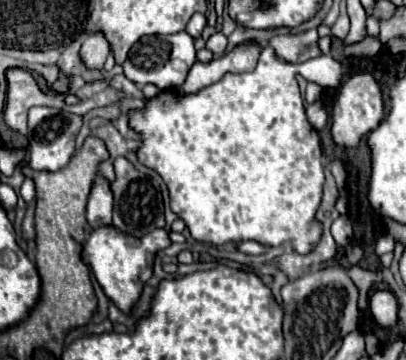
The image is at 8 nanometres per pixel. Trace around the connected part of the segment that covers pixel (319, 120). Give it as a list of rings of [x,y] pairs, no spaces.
[[[320,101],[308,105],[308,107],[306,107],[306,115],[308,115],[308,121],[314,125],[314,129],[318,129],[318,131],[320,131],[320,129],[326,125],[326,121],[328,121],[328,113],[326,113],[326,109],[322,107]]]

